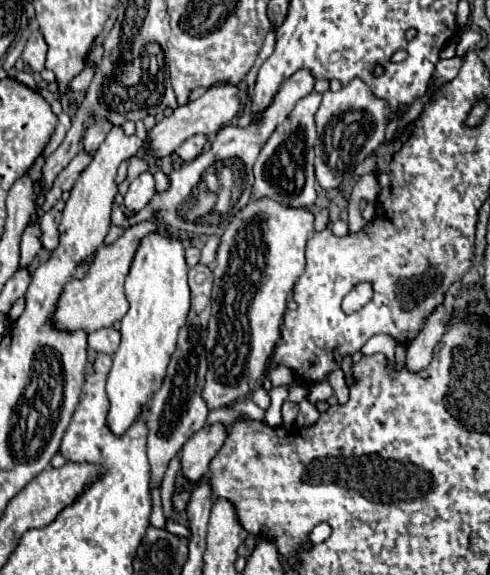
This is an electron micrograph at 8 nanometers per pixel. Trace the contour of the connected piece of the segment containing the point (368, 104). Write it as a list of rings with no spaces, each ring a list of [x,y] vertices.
[[[352,80],[340,92],[326,92],[322,96],[322,104],[316,112],[316,130],[318,138],[314,144],[316,160],[316,180],[322,190],[338,190],[344,180],[354,176],[354,170],[360,162],[364,162],[382,142],[388,120],[388,104],[372,96],[370,88],[362,80]]]

